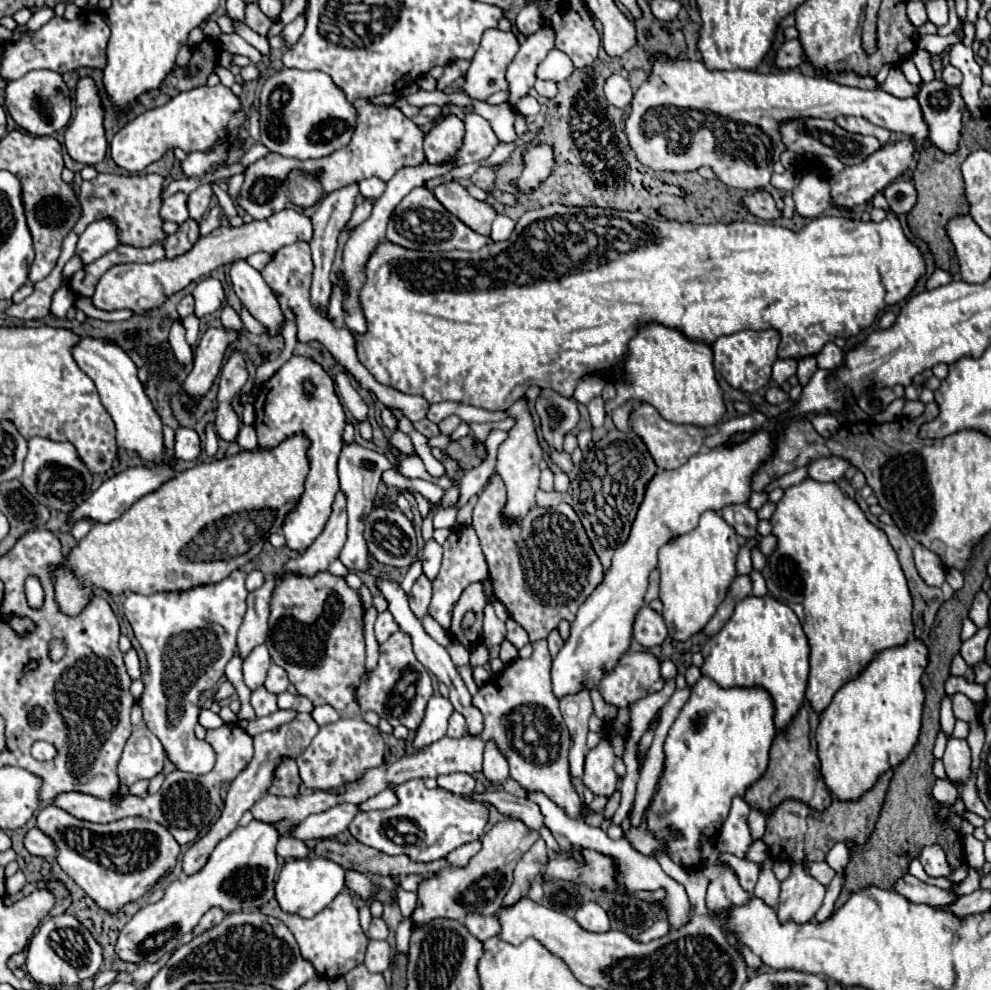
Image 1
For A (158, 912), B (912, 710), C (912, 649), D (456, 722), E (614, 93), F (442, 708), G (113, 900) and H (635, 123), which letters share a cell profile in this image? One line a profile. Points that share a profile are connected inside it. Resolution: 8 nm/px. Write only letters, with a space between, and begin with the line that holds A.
A
B C
D
E
F
G
H

